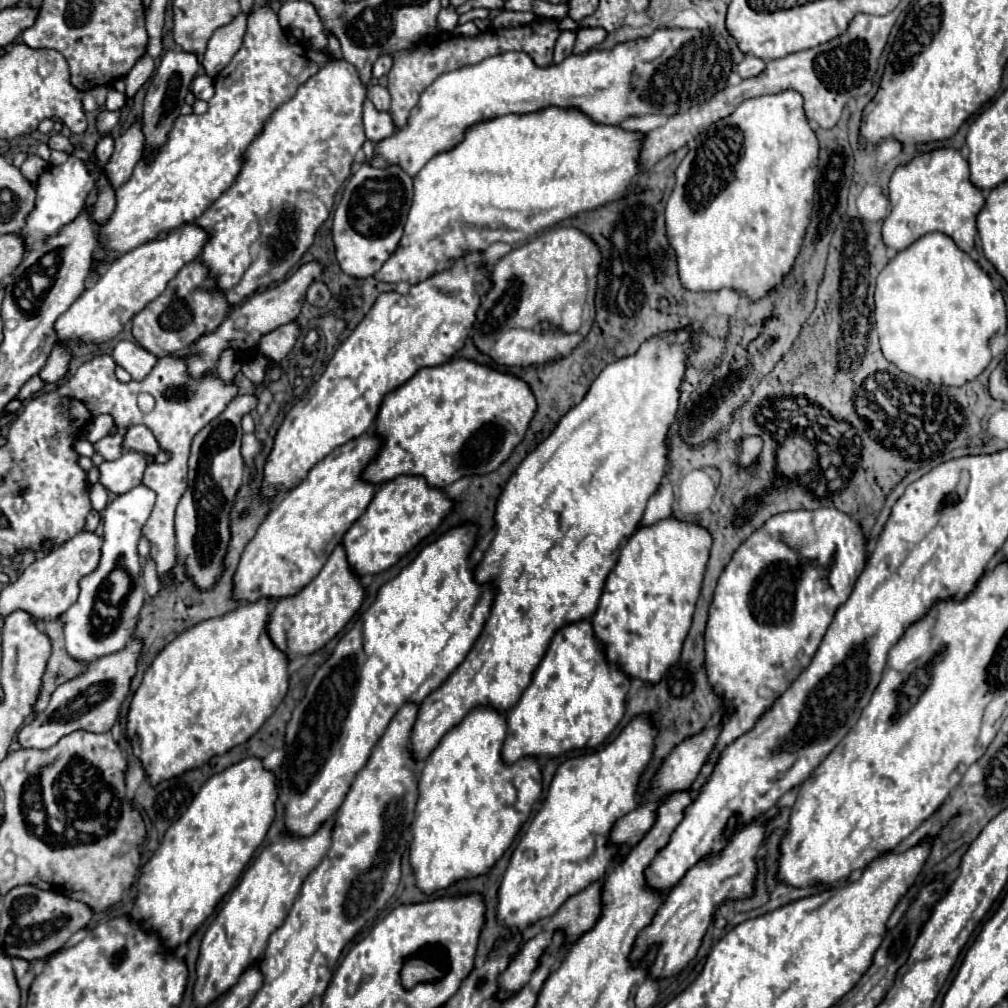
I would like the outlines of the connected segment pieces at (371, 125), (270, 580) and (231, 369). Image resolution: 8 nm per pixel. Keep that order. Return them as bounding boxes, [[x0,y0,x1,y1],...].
[[364,100,394,142],[232,432,380,602],[218,346,240,382]]

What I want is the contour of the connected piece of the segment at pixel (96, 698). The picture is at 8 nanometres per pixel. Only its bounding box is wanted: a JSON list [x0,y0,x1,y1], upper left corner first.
[18,640,140,748]

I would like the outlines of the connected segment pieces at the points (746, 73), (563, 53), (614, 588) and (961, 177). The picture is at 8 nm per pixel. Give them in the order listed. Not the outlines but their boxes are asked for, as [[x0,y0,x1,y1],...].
[[738,56,764,78],[554,32,576,64],[592,516,712,682],[882,148,984,252]]

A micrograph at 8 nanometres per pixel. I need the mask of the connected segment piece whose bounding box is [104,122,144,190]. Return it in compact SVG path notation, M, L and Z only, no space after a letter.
M136 122L134 126L130 126L126 134L122 134L116 140L116 150L108 160L108 166L104 166L104 174L108 174L108 182L112 182L114 190L128 182L136 162L142 158L142 152L144 152L144 134L140 130L140 122Z

